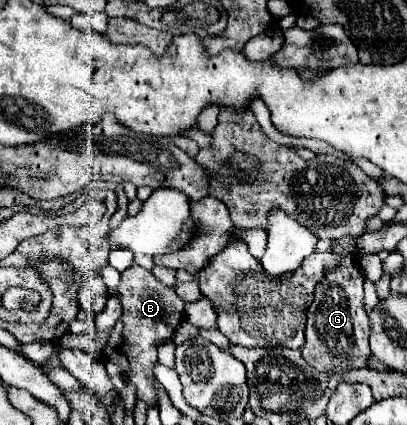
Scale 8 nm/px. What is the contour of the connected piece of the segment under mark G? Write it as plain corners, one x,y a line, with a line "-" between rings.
341,237
335,241
333,253
341,255
341,263
335,269
325,271
325,277
317,283
315,299
307,311
305,345
301,353
305,361
323,373
343,373
349,369
359,369
367,365
369,351
369,319
363,303
363,273
359,261
351,255
357,237

